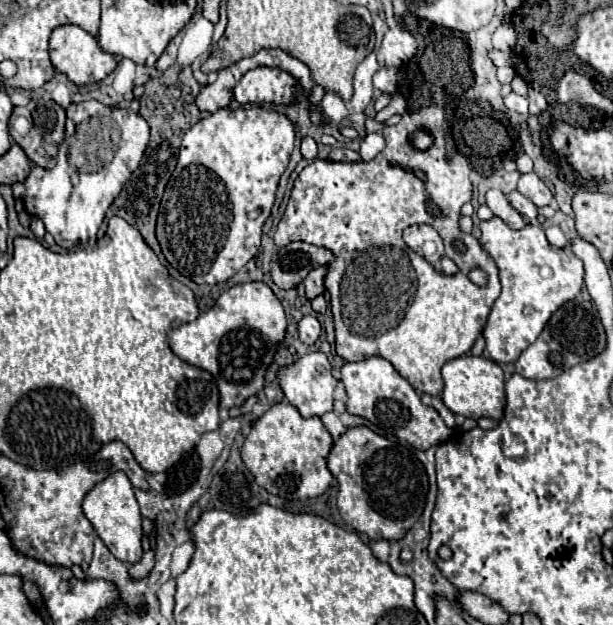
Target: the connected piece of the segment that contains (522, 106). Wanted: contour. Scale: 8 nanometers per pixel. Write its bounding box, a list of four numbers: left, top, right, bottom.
[505,93,529,113]

